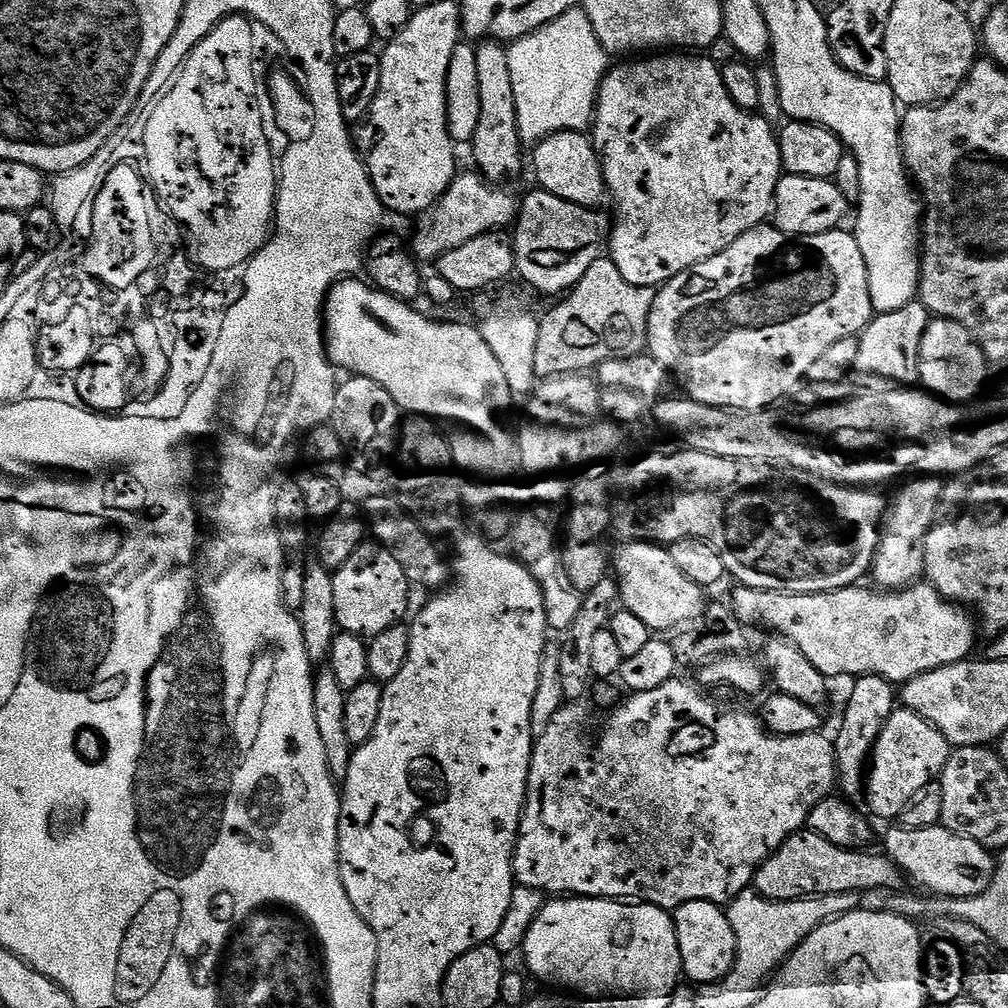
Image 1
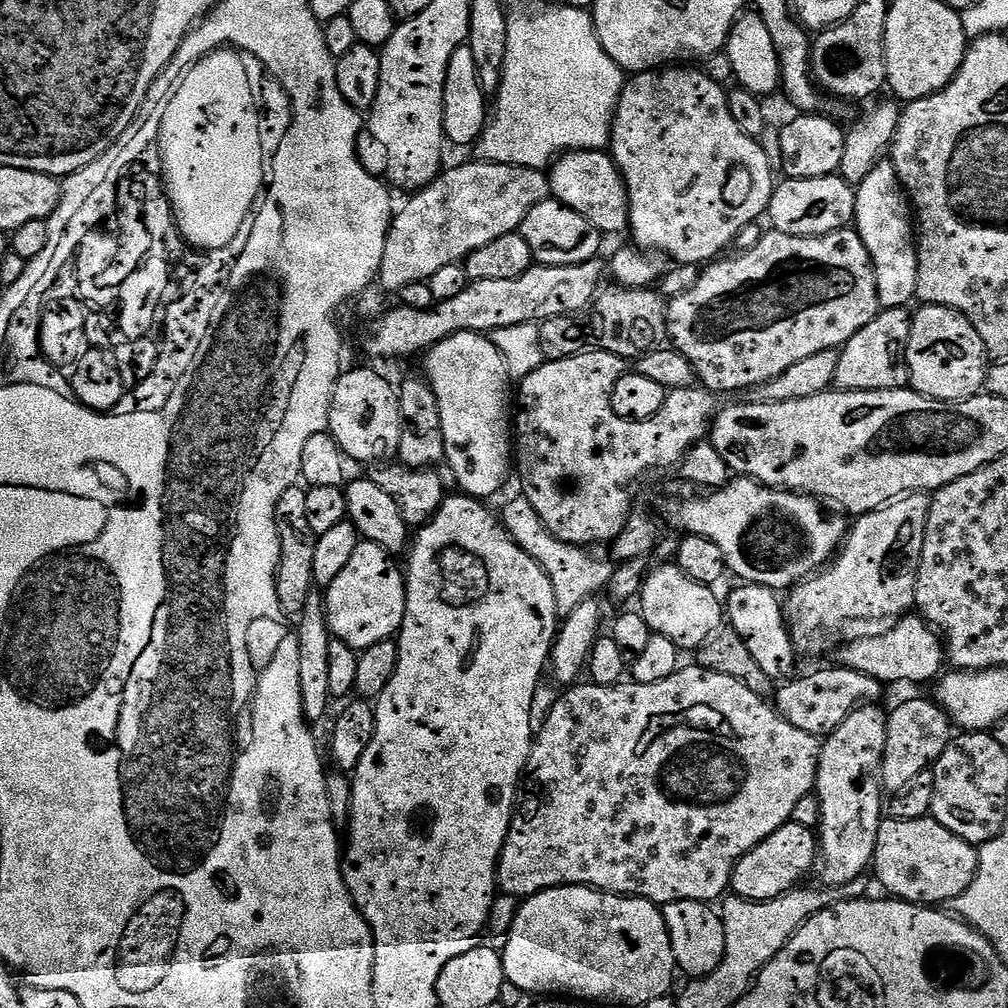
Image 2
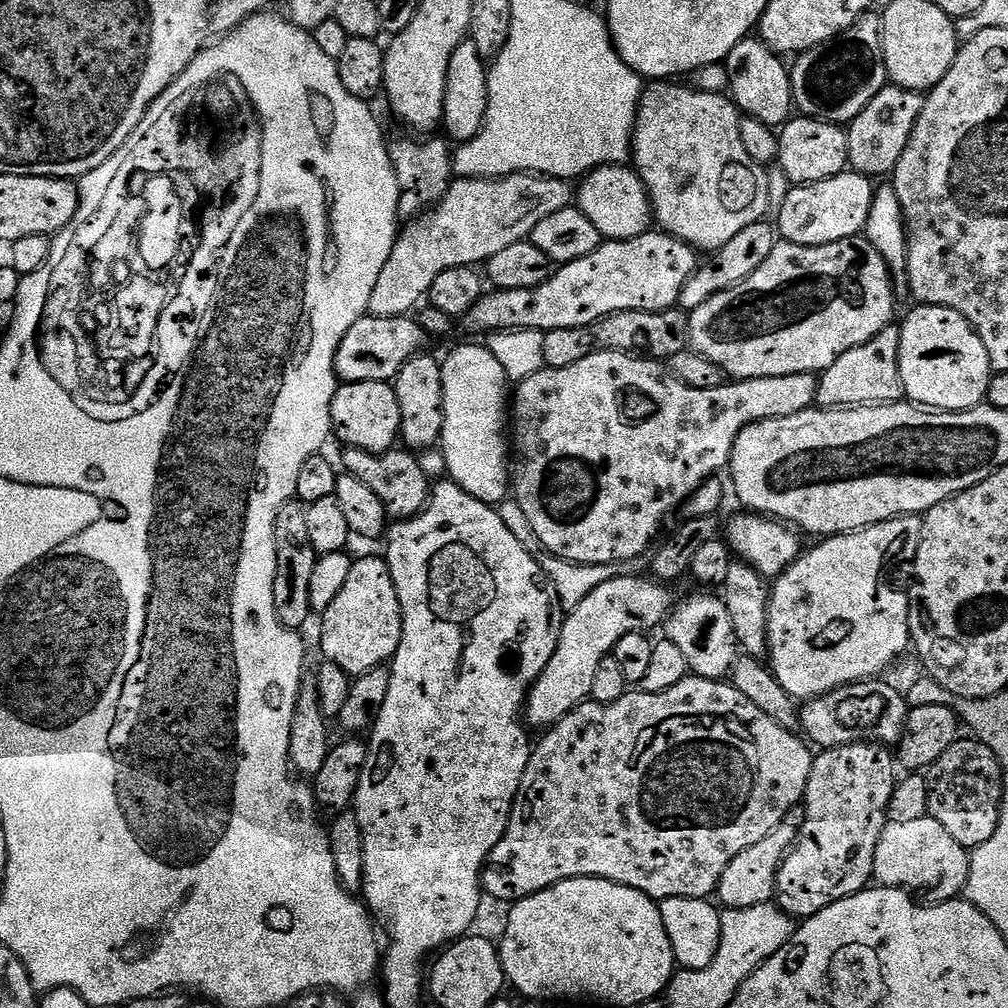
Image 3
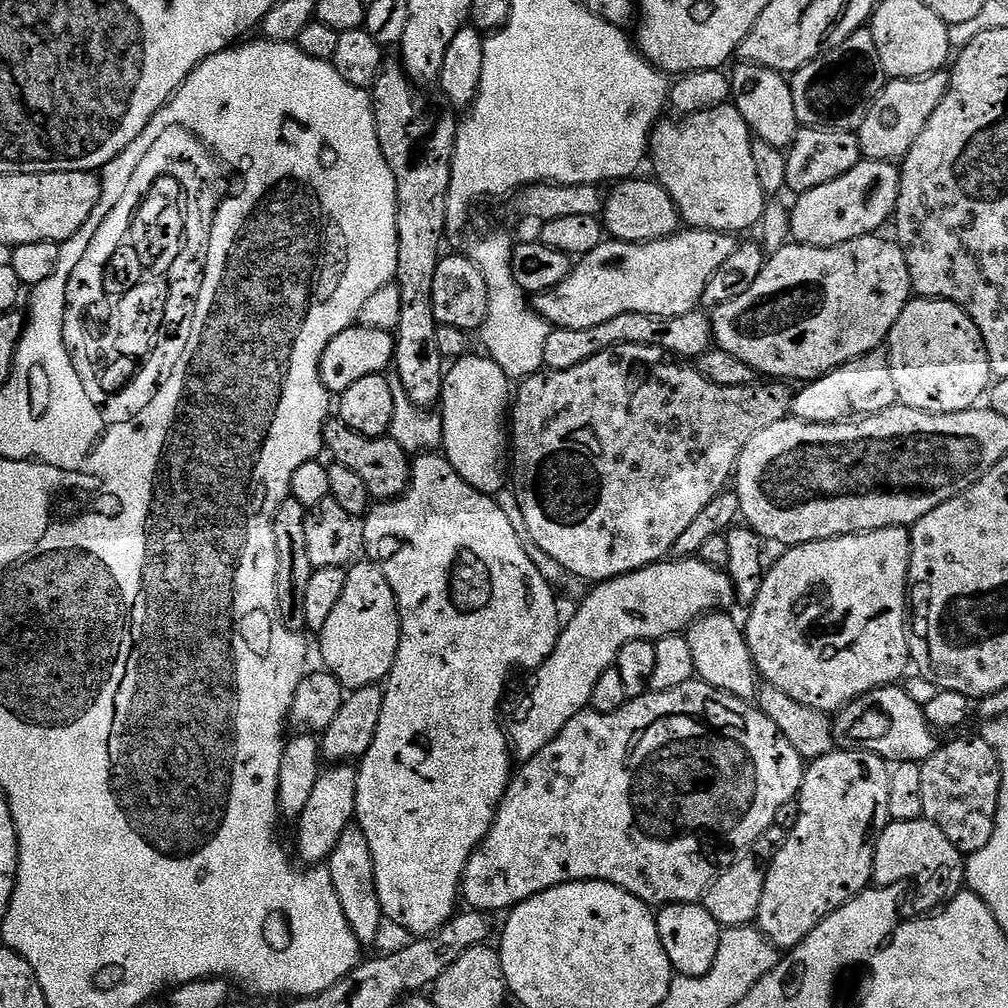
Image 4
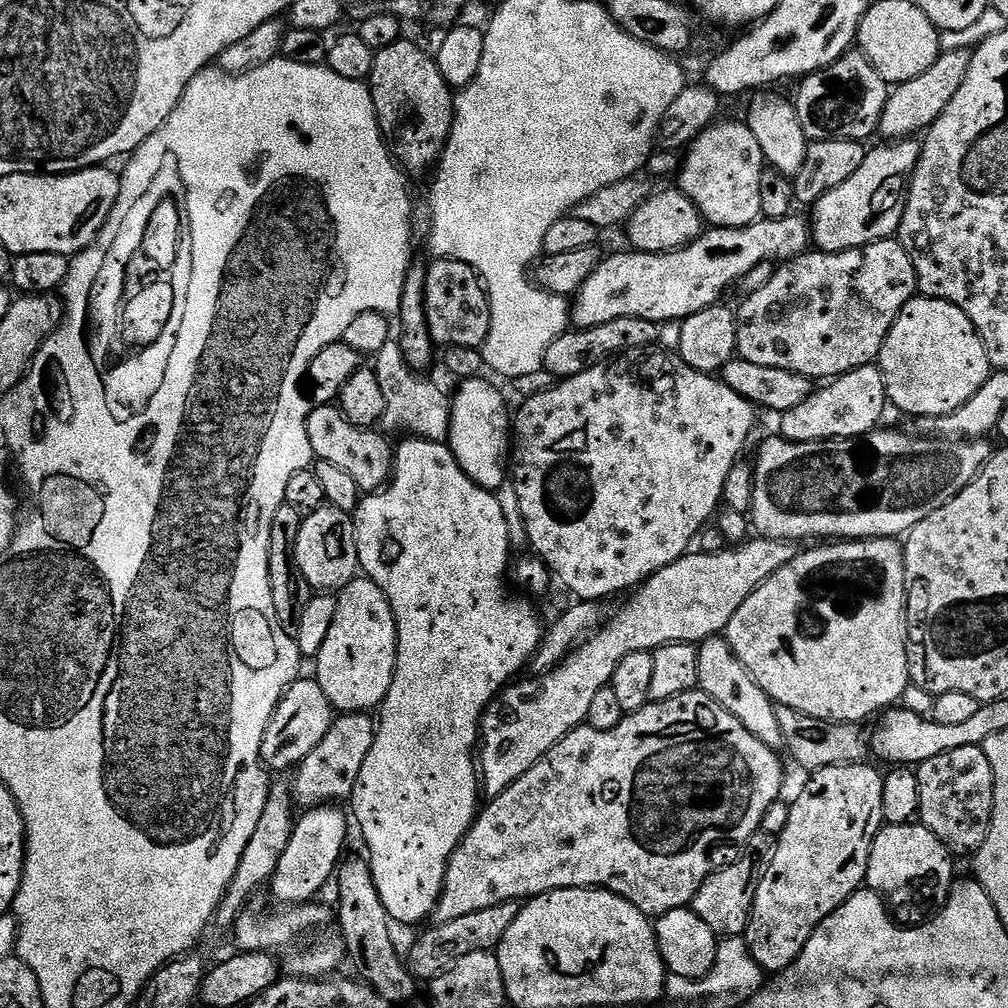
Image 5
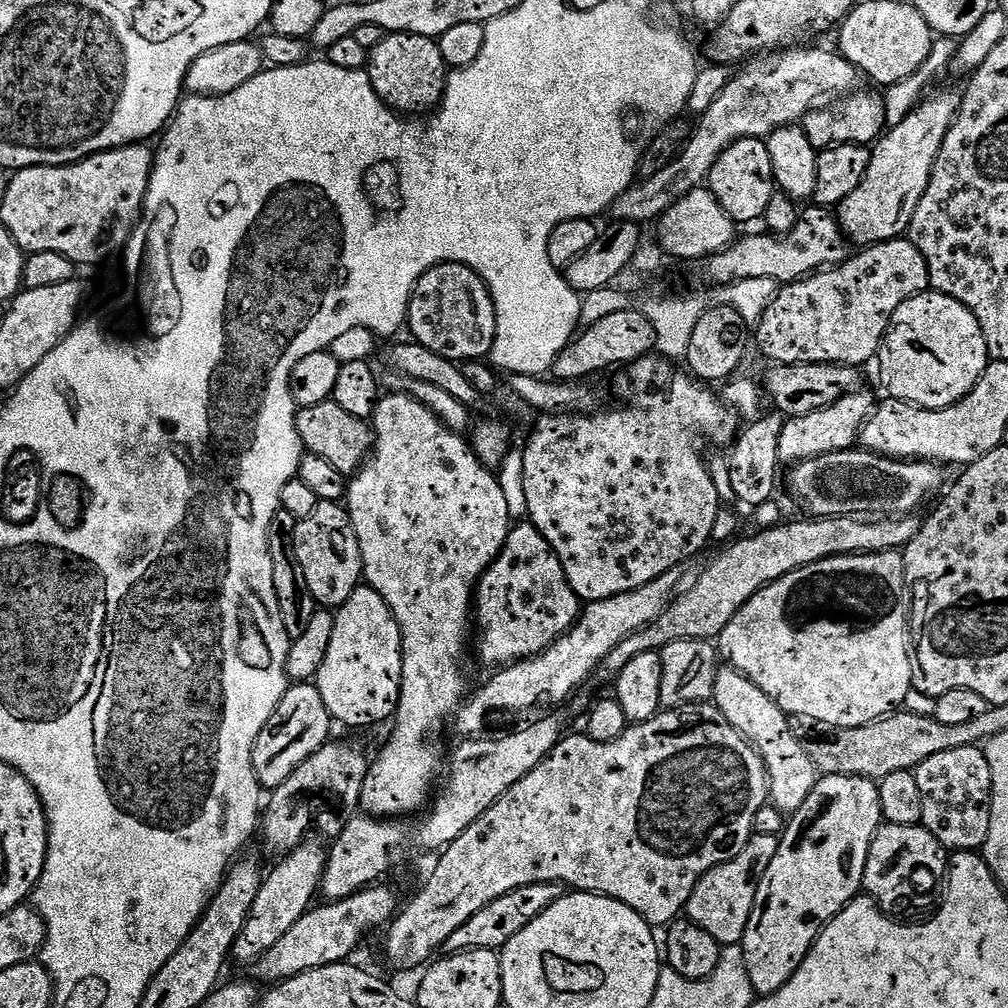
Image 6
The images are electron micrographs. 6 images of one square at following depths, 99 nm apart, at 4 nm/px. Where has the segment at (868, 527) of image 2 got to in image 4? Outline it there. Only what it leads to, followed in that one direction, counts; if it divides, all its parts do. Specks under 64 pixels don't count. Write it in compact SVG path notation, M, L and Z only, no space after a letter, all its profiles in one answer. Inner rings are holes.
M907 527L879 528L873 532L857 532L851 536L835 536L829 540L815 540L809 544L798 544L787 549L788 552L776 565L769 567L764 574L764 581L756 595L756 601L747 609L748 625L743 625L744 639L748 641L748 649L752 661L756 663L756 671L767 683L778 686L790 698L802 702L806 706L816 708L820 712L835 714L860 696L873 692L876 688L887 688L895 685L896 680L910 668L910 632L906 627L906 605L910 600L908 583L908 567L912 553L912 533Z

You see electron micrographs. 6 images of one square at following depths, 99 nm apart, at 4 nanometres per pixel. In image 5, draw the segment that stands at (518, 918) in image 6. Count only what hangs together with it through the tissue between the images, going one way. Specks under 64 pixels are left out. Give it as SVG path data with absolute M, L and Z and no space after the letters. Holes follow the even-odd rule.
M505 900L498 906L490 906L486 910L478 910L474 914L462 914L462 918L454 918L445 924L433 923L432 928L425 927L420 937L412 944L412 960L410 971L417 981L431 982L442 975L448 968L453 968L462 958L475 952L491 952L500 947L502 938L506 938L506 930L518 918L521 905L514 900Z

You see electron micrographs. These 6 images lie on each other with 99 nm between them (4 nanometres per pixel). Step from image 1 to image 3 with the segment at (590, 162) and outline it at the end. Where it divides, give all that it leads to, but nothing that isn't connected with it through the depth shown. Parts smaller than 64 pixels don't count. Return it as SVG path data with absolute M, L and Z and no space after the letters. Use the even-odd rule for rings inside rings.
M607 164L595 168L579 181L574 200L580 212L594 222L594 230L605 241L633 240L653 227L652 203L648 200L648 191L635 167L624 164Z

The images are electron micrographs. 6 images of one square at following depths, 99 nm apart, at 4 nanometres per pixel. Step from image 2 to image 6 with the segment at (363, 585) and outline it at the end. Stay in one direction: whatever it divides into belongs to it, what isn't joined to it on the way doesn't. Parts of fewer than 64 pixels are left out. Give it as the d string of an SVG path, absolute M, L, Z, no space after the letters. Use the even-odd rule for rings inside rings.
M361 586L346 598L342 607L335 609L334 634L330 638L330 647L326 649L326 658L315 678L316 689L326 702L326 710L337 725L345 724L348 728L368 728L371 724L391 721L396 714L400 701L400 679L402 678L402 638L398 622L386 602L373 588Z

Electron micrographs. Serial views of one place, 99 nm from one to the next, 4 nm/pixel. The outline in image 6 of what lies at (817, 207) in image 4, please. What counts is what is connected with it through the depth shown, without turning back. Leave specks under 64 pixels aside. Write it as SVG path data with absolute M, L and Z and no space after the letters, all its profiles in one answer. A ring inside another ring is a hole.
M959 91L930 96L921 99L905 120L888 128L875 141L870 166L858 190L838 206L839 229L853 245L881 244L901 239L907 233L914 210L918 210L918 202L922 202L922 194L926 194L938 150L960 109Z

